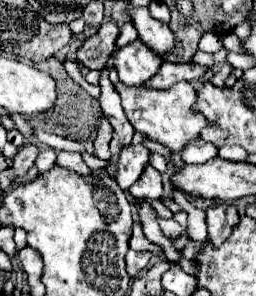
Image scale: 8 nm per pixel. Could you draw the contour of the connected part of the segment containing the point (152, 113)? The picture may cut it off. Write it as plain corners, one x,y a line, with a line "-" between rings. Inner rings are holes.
118,82
116,90
122,96
124,112
134,130
146,134
154,142
168,146
172,152
182,152
190,140
200,138
200,130
204,126
210,126
208,118
194,110
194,104
198,102
198,92
192,88
190,82
178,82
170,90
152,90
144,86
136,88

